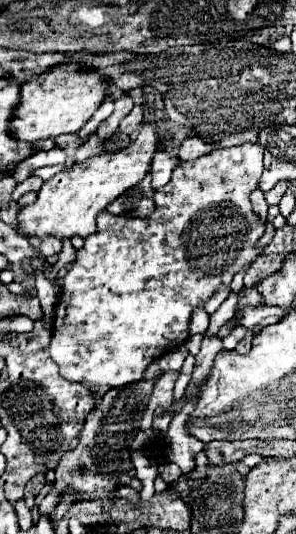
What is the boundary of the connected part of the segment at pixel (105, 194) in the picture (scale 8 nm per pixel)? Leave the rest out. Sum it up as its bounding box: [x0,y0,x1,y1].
[19,122,161,238]

